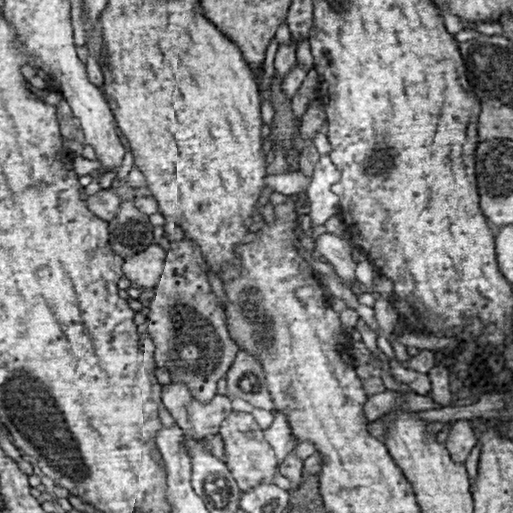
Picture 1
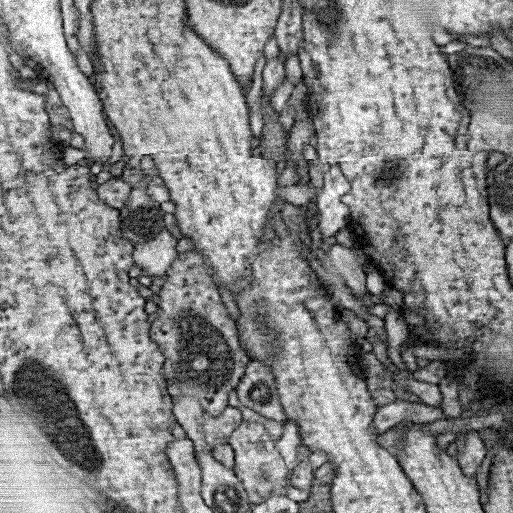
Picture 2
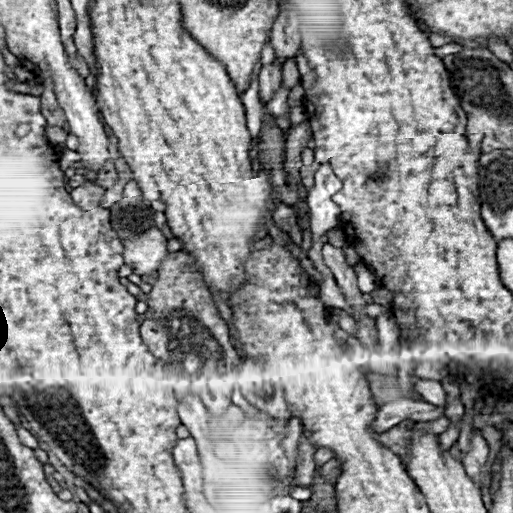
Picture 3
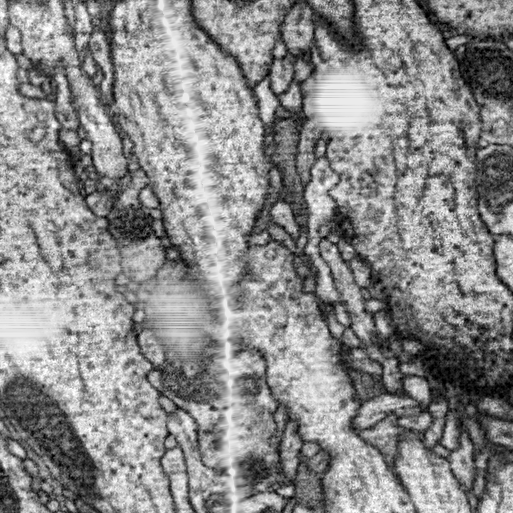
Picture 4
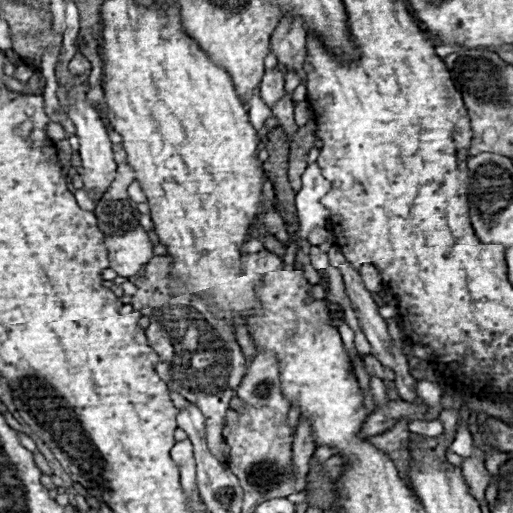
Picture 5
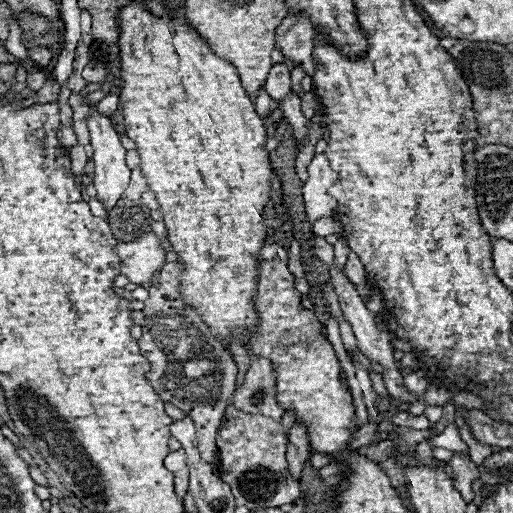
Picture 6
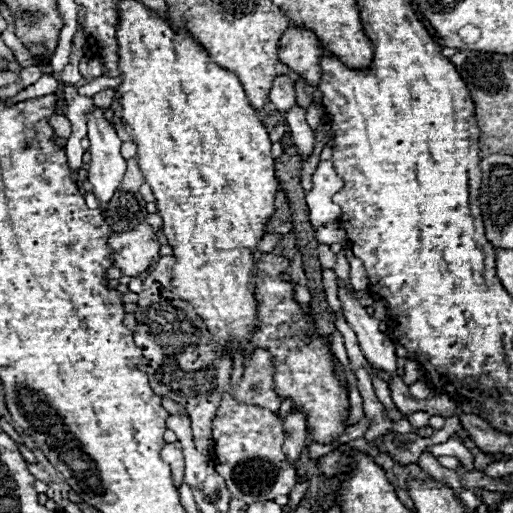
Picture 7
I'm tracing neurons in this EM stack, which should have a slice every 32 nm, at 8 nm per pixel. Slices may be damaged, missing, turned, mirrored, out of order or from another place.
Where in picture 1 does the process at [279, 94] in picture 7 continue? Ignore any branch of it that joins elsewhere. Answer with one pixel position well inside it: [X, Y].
[286, 60]

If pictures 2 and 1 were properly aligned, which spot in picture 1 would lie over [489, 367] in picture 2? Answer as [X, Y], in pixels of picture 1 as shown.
[479, 357]

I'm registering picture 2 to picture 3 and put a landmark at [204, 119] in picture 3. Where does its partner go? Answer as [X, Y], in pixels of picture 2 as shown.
[207, 118]

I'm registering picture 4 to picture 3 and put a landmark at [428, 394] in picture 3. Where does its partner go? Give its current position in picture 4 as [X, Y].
[413, 389]

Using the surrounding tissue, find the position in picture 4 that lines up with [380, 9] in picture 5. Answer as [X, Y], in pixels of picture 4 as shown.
[389, 1]

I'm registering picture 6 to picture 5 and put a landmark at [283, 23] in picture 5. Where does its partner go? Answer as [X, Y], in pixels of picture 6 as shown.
[289, 14]

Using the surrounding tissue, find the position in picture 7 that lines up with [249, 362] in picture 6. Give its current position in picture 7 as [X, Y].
[245, 354]

